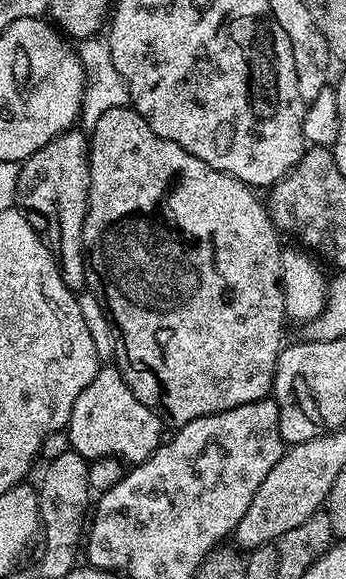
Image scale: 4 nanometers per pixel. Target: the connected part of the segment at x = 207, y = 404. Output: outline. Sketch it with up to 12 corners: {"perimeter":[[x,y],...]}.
{"perimeter":[[131,106],[90,129],[86,288],[165,425],[265,399],[282,236]]}

